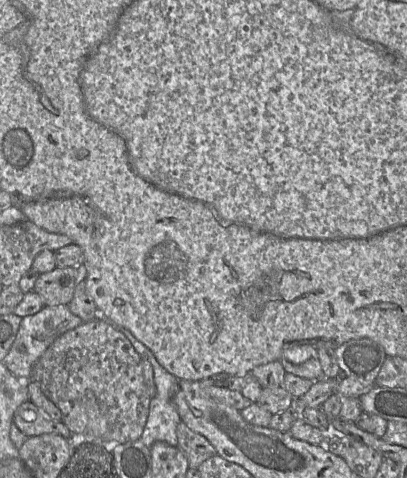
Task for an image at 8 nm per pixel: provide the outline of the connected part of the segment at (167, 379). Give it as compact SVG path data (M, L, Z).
M114 326L129 339L141 359L148 360L153 368L156 394L150 399L147 421L139 440L149 449L156 441L177 446L176 429L181 419L173 403L173 396L178 389L179 380L163 368L153 352L128 329Z

